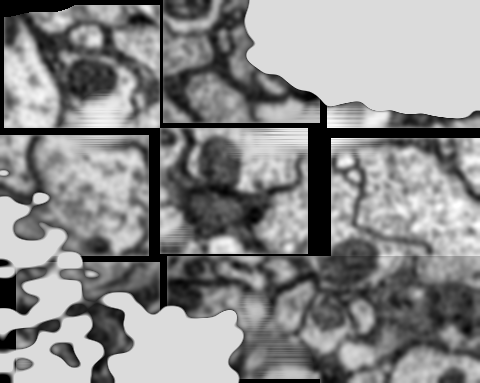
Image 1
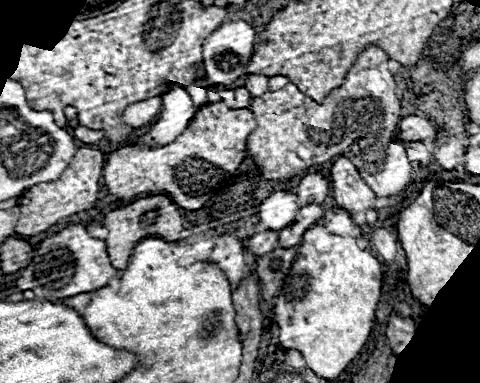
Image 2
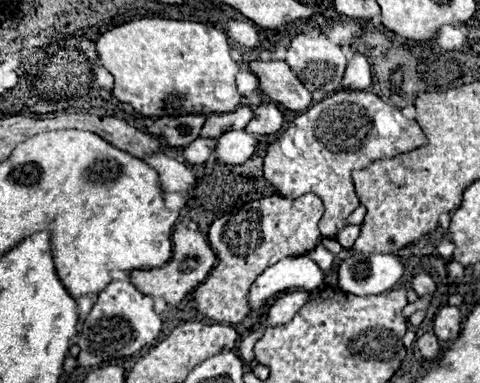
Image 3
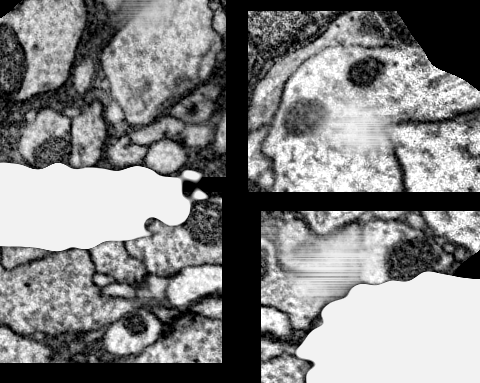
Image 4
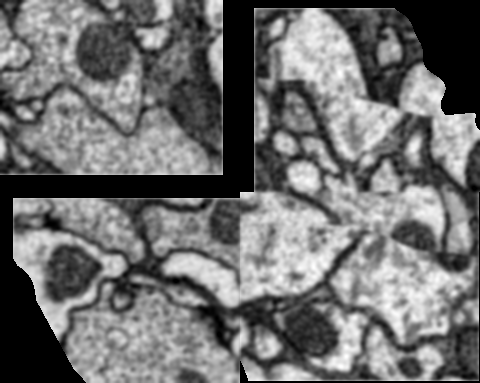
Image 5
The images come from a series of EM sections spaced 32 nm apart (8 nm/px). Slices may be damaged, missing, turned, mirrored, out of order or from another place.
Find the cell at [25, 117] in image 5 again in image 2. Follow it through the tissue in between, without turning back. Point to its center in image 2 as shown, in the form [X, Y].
[258, 85]

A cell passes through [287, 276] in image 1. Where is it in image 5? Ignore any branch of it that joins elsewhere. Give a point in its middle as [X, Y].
[347, 188]

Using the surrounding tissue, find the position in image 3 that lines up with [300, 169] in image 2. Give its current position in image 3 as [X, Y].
[284, 137]

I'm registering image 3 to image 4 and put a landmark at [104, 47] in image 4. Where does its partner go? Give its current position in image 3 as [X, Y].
[212, 26]

